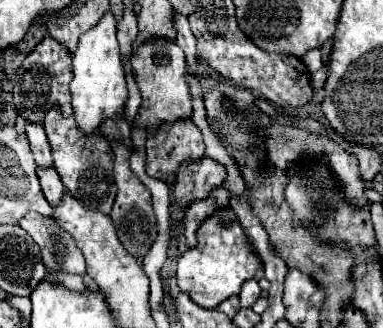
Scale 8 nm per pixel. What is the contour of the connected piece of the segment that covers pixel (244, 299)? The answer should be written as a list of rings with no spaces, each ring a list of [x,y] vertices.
[[[249,279],[249,281],[243,285],[241,293],[239,293],[241,307],[253,307],[253,303],[259,299],[259,295],[261,295],[261,287],[259,287],[259,283],[257,283],[255,279]]]

